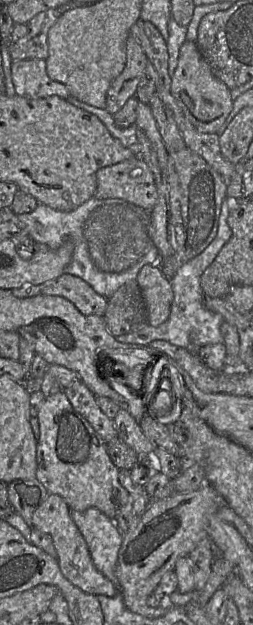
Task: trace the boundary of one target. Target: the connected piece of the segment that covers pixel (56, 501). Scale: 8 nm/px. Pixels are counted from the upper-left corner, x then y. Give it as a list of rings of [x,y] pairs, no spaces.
[[[49,494],[32,516],[32,528],[52,536],[57,560],[64,577],[81,591],[95,596],[114,597],[117,589],[94,565],[87,543],[71,517],[71,508],[58,494]]]

